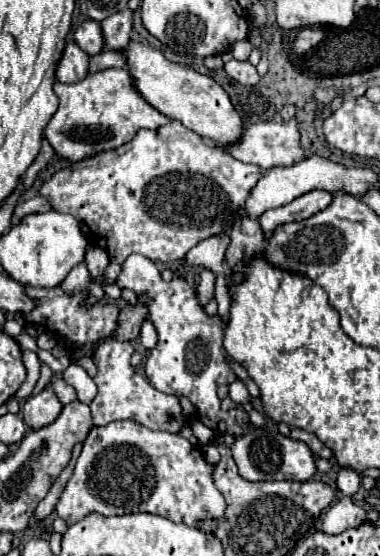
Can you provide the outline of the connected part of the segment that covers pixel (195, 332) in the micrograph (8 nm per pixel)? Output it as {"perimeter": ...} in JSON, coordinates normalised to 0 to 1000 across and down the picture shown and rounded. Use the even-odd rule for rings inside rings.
{"perimeter":[[[339,459],[329,477],[318,477],[318,491],[303,505],[318,520],[339,516],[355,527],[392,527],[397,552],[392,552],[392,577],[408,585],[418,617],[397,628],[392,646],[382,653],[382,674],[392,689],[424,703],[450,707],[466,714],[492,714],[524,739],[524,754],[534,764],[561,772],[566,779],[608,779],[634,782],[655,764],[655,746],[634,736],[582,739],[571,718],[571,696],[603,692],[624,678],[603,656],[597,631],[587,624],[587,599],[597,581],[582,570],[550,570],[539,556],[524,549],[508,516],[482,498],[455,498],[450,509],[434,509],[413,491],[403,469],[371,459]]]}

